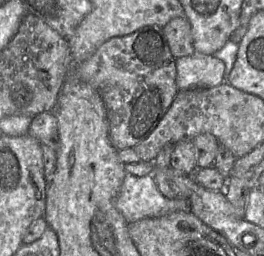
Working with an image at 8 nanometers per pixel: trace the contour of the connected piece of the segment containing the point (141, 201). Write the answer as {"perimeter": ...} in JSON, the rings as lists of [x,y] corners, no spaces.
{"perimeter":[[[126,174],[116,197],[115,207],[128,224],[144,218],[190,211],[187,201],[165,198],[159,192],[152,174],[142,177]]]}

